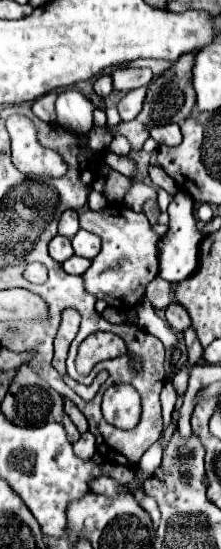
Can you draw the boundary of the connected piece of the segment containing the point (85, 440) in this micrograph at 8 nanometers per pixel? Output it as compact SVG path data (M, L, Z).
M84 433L76 443L74 443L74 453L80 455L80 459L90 459L94 455L94 435L92 433Z

